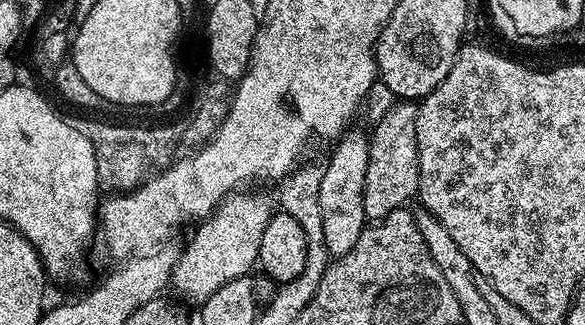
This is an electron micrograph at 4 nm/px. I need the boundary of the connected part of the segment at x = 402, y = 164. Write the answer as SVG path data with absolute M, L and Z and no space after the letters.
M398 101L394 103L394 106L383 116L383 118L377 120L374 123L374 130L370 133L369 141L369 154L368 154L368 166L367 166L367 175L364 179L364 214L366 219L376 222L381 220L383 217L386 217L387 214L393 213L397 208L404 207L409 201L410 197L413 198L417 193L417 184L418 184L418 166L419 166L419 154L418 154L418 135L415 134L415 122L417 120L417 107L412 101Z

